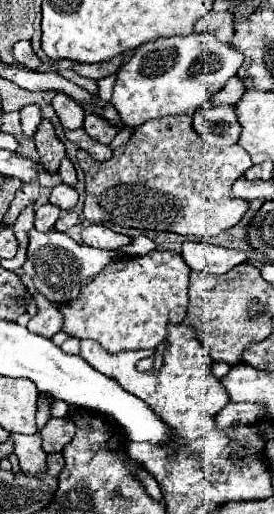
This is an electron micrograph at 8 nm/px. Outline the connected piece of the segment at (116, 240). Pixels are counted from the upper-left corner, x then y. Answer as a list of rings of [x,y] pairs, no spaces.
[[[92,224],[82,230],[82,242],[86,246],[102,248],[102,250],[122,250],[124,246],[132,244],[132,238],[124,234],[116,234],[102,224]]]

